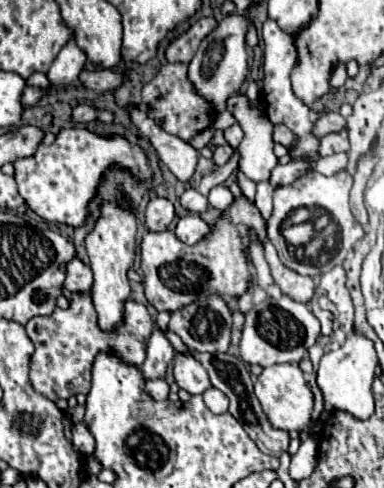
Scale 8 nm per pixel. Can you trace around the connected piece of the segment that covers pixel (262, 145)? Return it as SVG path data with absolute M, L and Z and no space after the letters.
M233 93L233 97L229 97L227 111L233 113L245 133L237 147L241 155L239 169L255 183L267 181L271 169L277 165L277 157L273 153L273 123L263 111L253 109L243 93Z

